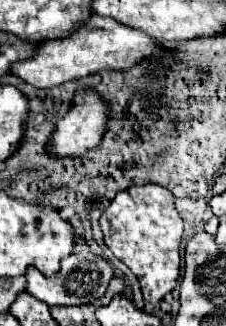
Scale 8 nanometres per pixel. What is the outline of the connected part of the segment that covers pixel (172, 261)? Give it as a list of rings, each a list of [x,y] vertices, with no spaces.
[[[133,185],[117,193],[117,197],[103,211],[99,223],[105,235],[105,245],[139,279],[145,301],[159,303],[173,291],[181,265],[179,241],[183,237],[183,219],[175,209],[169,189],[161,185]]]

